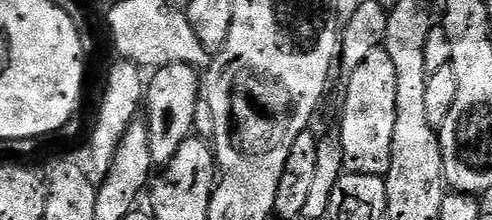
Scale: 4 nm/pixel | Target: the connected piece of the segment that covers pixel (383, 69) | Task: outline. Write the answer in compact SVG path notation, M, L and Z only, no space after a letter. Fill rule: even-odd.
M383 45L367 54L362 65L347 78L344 108L340 111L338 140L344 154L344 171L350 175L385 176L394 145L394 120L398 117L398 76Z

